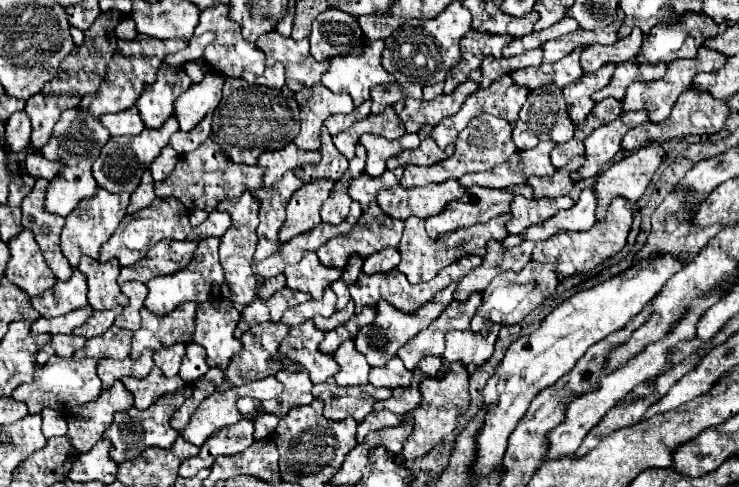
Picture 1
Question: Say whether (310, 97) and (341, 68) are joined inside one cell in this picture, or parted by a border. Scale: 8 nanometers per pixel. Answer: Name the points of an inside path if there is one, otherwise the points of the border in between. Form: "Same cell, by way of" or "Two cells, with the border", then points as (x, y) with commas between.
Two cells, with the border (321, 83), (336, 94), (349, 94), (349, 97), (352, 97), (357, 107)

